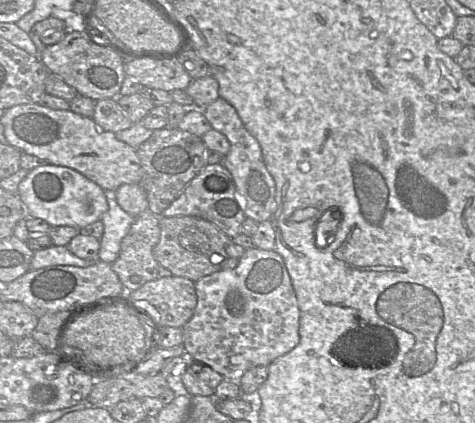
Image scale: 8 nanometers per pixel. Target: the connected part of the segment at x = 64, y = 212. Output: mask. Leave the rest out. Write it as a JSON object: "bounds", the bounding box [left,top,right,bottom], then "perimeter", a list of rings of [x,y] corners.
{"bounds":[18,164,109,229],"perimeter":[[[53,164],[29,171],[19,184],[18,195],[28,211],[28,217],[43,219],[52,227],[83,229],[101,220],[109,209],[105,191],[99,185],[72,168]]]}

